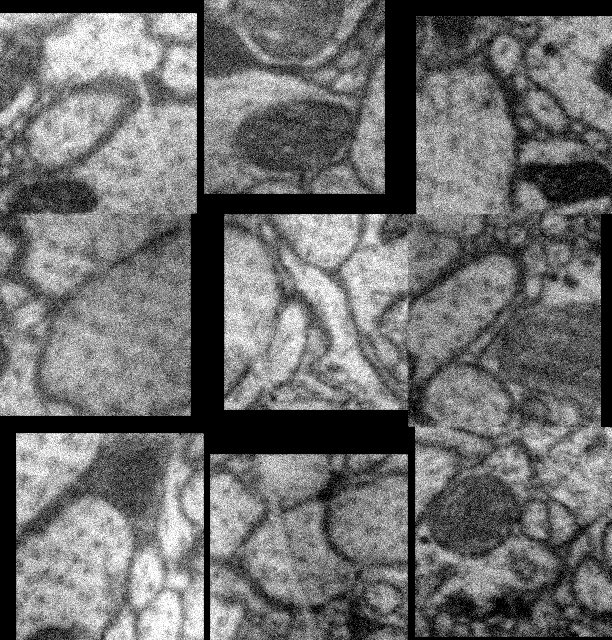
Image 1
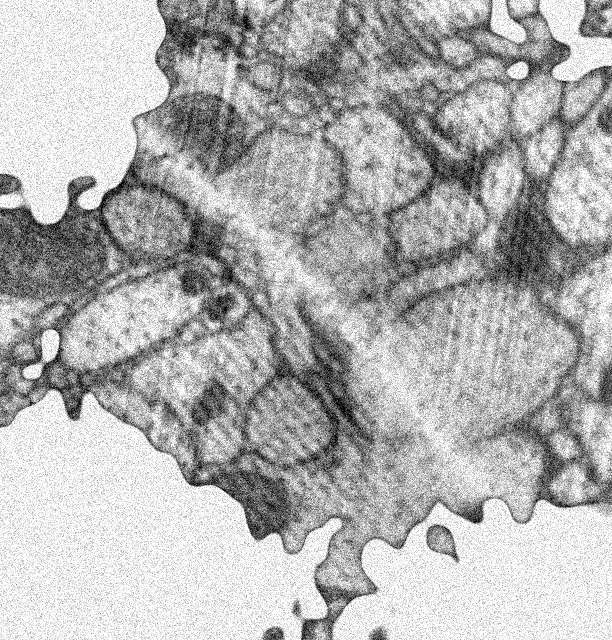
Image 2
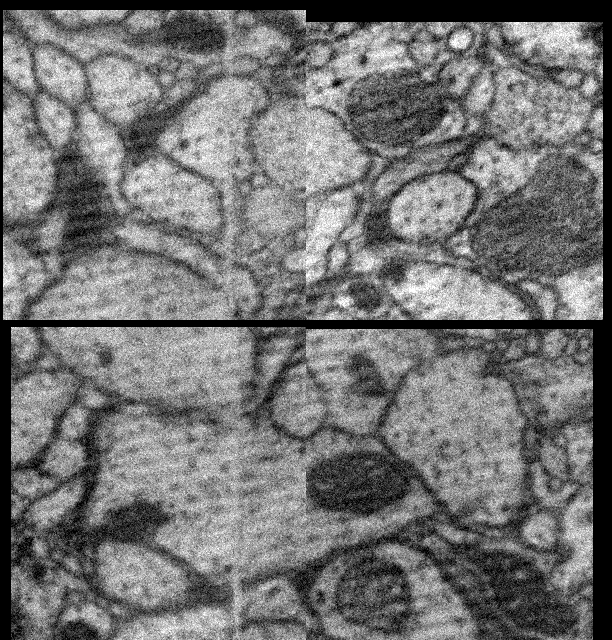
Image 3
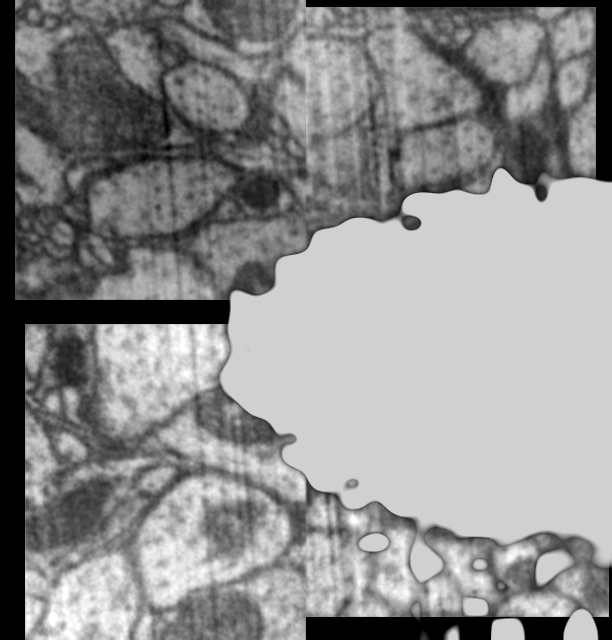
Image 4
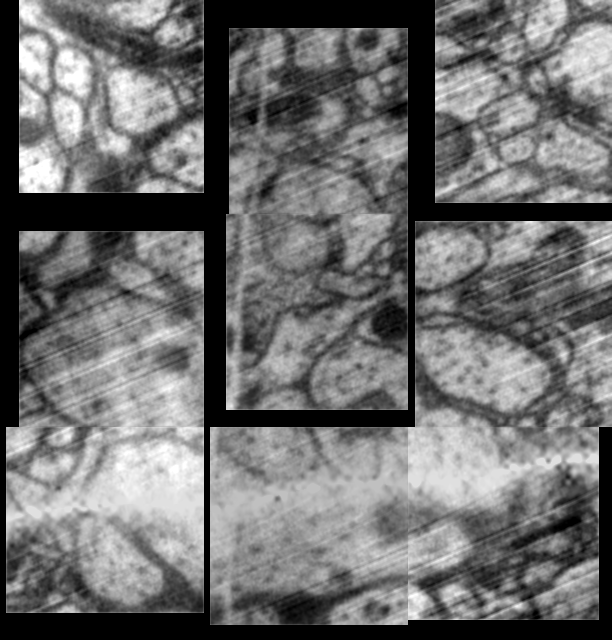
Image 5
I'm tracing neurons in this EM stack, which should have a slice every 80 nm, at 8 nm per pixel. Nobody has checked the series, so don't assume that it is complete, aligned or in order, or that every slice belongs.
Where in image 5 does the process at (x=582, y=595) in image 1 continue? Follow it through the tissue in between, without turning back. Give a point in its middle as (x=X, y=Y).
(x=547, y=19)

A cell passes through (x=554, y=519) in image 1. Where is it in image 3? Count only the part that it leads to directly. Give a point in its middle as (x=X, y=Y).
(x=481, y=99)

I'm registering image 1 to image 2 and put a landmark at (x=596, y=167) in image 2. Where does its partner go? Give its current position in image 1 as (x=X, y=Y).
(x=85, y=584)

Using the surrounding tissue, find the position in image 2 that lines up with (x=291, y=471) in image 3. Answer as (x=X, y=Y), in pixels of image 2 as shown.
(x=325, y=490)

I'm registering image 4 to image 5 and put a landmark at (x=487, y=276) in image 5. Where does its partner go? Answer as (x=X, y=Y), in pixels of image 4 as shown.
(x=160, y=104)

